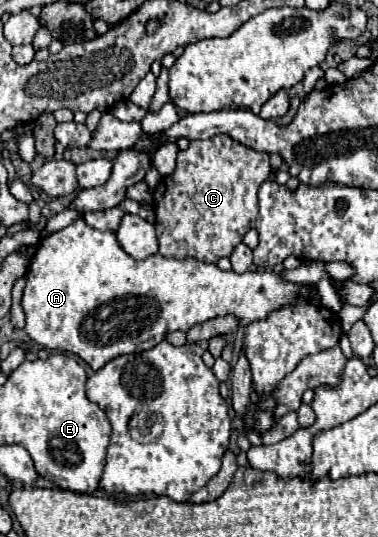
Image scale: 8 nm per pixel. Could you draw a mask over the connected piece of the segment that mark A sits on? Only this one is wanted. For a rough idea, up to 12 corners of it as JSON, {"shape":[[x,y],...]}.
{"shape":[[75,220],[25,274],[25,332],[101,370],[217,316],[319,304],[279,272],[135,260]]}

